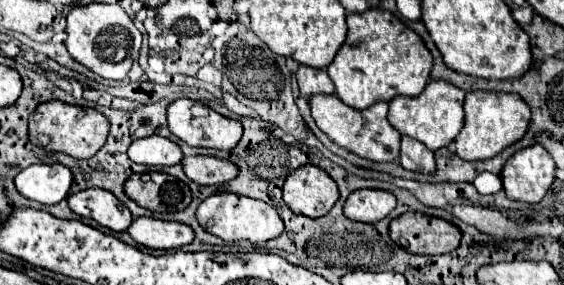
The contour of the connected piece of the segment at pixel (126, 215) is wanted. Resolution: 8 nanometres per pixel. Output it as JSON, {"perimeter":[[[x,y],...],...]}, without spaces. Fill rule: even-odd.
{"perimeter":[[[81,190],[71,194],[67,202],[77,216],[93,218],[97,224],[113,232],[125,232],[133,220],[129,208],[123,206],[109,190]]]}

